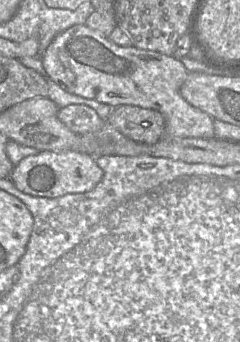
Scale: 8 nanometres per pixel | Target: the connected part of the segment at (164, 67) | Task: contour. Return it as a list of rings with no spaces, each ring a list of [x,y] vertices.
[[[77,24],[56,35],[41,56],[41,60],[49,78],[69,93],[94,99],[111,107],[135,105],[158,110],[165,117],[165,137],[215,137],[214,119],[208,113],[192,106],[180,94],[180,87],[186,80],[189,71],[182,61],[174,56],[135,46],[120,46],[86,24]]]

